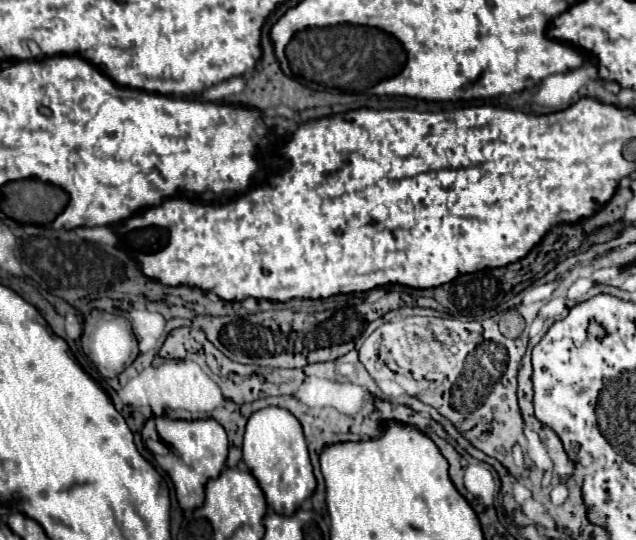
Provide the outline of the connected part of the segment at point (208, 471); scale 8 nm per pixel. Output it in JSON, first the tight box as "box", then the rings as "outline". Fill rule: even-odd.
{"box":[154,415,228,509],"outline":[[[166,415],[156,417],[154,423],[156,423],[160,441],[168,447],[168,453],[156,455],[156,461],[170,475],[176,487],[176,497],[180,507],[182,509],[200,507],[200,503],[204,503],[204,483],[220,475],[222,467],[226,465],[228,439],[226,439],[224,427],[220,427],[216,419],[186,421],[186,419],[170,419]]]}

